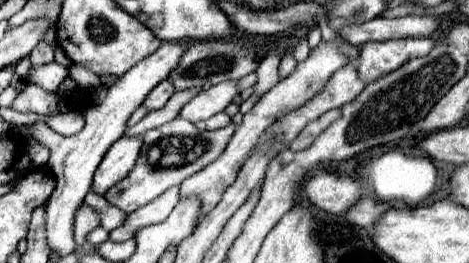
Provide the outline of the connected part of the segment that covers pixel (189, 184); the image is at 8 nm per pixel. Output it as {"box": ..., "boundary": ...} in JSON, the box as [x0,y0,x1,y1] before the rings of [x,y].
{"box":[181,39,361,217],"boundary":[[[345,39],[321,41],[315,49],[311,49],[309,57],[297,65],[295,75],[289,75],[287,79],[281,79],[273,89],[269,89],[269,91],[257,101],[257,105],[255,105],[247,115],[243,115],[243,123],[237,127],[237,131],[235,131],[235,135],[231,137],[231,143],[227,145],[227,149],[223,151],[223,155],[221,155],[215,163],[207,165],[203,171],[191,175],[189,179],[185,179],[185,181],[181,183],[181,195],[191,195],[191,193],[195,193],[195,195],[201,197],[201,201],[203,201],[201,217],[207,215],[207,211],[211,211],[211,209],[219,203],[223,191],[235,181],[237,171],[241,169],[243,161],[247,159],[247,155],[251,153],[251,149],[253,149],[253,145],[255,145],[255,139],[259,139],[259,135],[261,135],[279,115],[285,115],[287,111],[291,111],[291,109],[303,105],[307,99],[311,99],[311,97],[329,81],[329,77],[331,77],[337,69],[341,69],[341,67],[345,67],[345,65],[349,65],[349,63],[355,63],[357,57],[359,57],[359,51],[361,51],[359,45],[353,45],[353,43],[345,41]]]}

